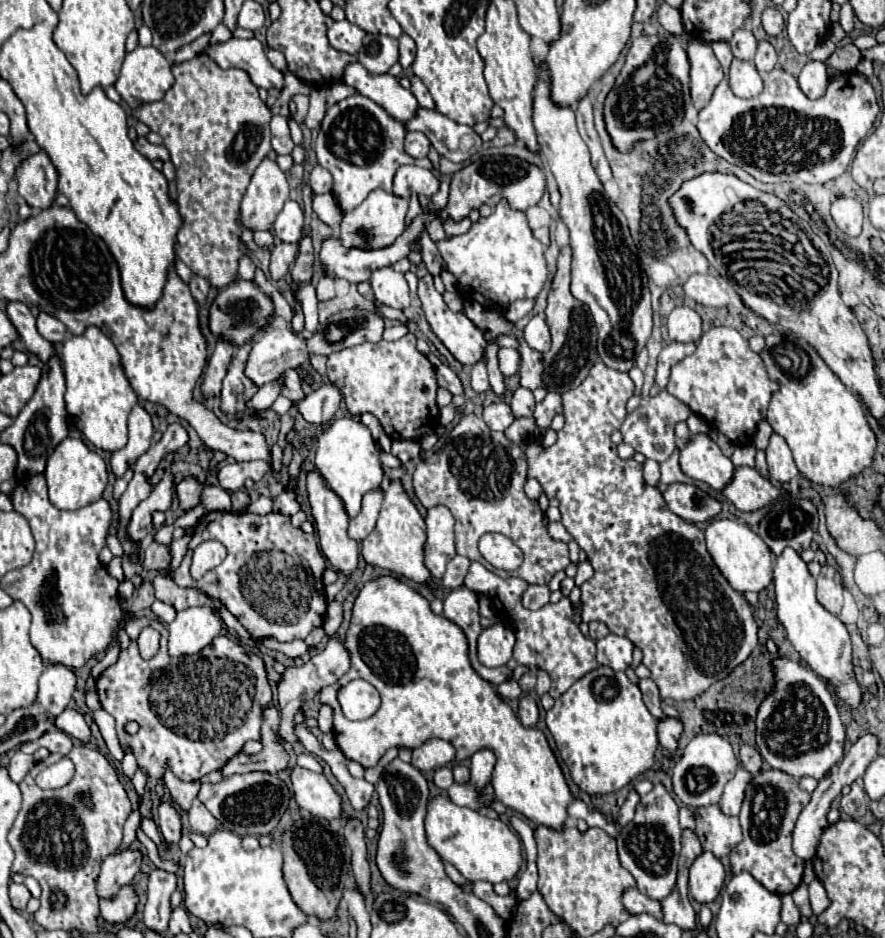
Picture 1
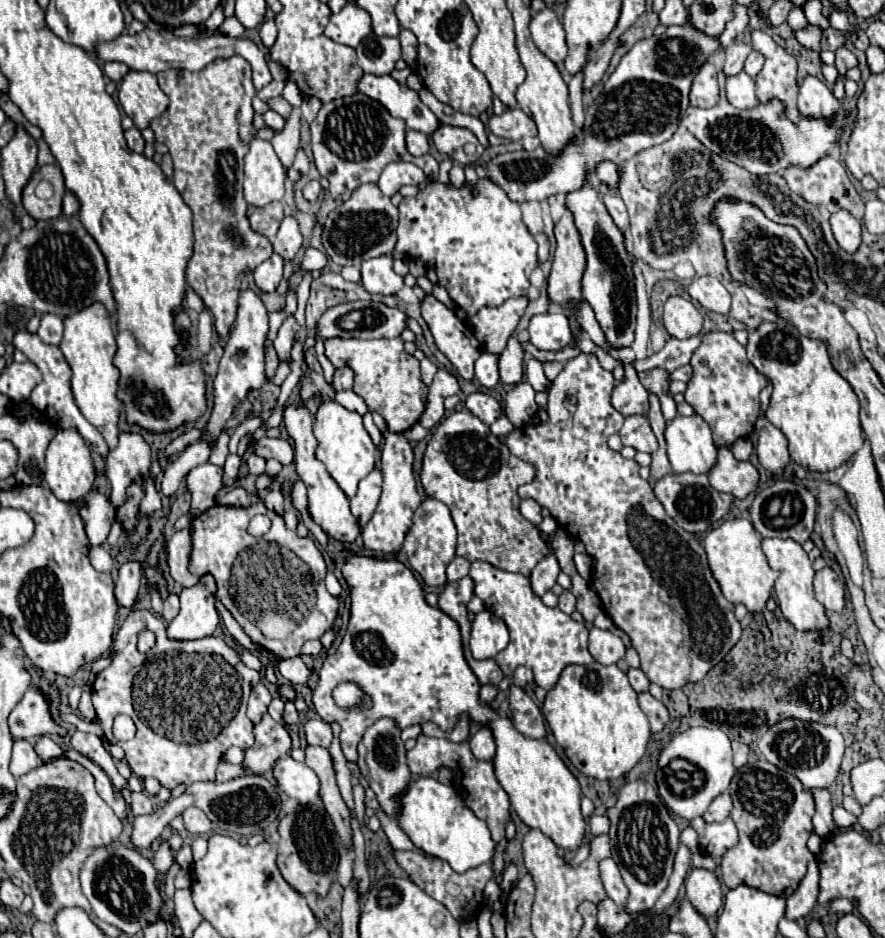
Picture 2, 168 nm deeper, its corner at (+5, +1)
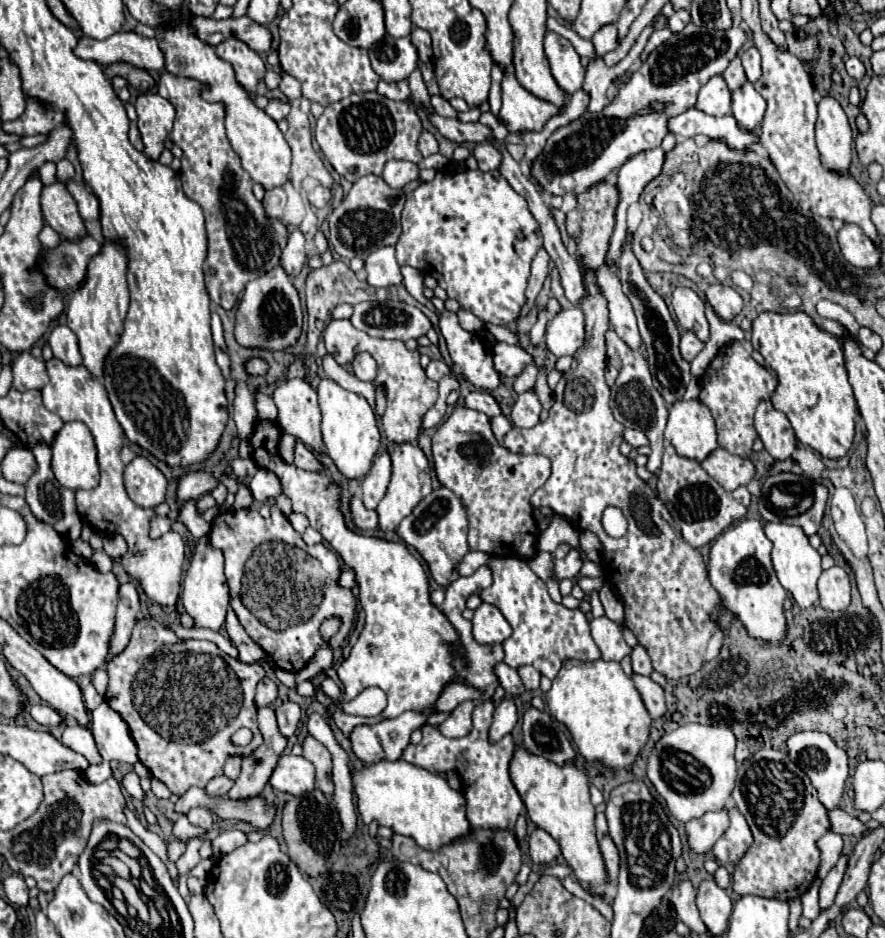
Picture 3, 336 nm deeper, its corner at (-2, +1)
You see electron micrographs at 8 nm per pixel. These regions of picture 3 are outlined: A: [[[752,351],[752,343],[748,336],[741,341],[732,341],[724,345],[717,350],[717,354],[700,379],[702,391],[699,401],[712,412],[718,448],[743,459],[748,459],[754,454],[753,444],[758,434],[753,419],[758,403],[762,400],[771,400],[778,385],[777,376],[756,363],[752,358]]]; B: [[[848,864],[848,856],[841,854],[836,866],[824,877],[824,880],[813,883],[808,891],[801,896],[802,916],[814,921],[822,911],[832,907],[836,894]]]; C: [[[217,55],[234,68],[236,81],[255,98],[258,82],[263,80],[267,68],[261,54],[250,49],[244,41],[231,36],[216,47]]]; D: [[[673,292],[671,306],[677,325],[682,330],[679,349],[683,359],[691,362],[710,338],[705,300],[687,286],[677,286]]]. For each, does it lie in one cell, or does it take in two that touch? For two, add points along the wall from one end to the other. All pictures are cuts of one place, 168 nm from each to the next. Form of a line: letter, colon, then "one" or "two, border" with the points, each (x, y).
A: one
B: two, border (819, 883), (818, 906), (820, 912)
C: one
D: two, border (682, 331), (691, 330), (704, 343)

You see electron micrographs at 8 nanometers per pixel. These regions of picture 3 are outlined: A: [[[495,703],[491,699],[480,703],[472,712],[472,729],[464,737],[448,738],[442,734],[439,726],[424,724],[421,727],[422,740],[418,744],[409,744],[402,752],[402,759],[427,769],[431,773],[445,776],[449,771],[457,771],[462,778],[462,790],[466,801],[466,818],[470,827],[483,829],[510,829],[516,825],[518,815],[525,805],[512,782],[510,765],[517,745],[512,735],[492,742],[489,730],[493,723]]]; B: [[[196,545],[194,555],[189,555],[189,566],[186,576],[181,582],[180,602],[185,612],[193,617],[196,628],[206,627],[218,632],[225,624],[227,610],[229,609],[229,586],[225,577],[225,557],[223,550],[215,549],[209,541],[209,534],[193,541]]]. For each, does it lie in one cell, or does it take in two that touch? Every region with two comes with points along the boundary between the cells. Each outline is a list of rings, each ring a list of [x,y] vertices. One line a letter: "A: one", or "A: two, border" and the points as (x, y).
A: one
B: one

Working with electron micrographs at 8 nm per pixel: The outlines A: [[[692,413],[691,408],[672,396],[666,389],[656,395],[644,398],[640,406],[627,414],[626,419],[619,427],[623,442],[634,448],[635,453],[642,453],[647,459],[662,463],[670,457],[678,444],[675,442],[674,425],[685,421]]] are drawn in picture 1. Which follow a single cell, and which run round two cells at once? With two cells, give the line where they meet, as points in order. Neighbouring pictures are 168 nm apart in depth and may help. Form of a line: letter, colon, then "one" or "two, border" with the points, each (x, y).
A: one

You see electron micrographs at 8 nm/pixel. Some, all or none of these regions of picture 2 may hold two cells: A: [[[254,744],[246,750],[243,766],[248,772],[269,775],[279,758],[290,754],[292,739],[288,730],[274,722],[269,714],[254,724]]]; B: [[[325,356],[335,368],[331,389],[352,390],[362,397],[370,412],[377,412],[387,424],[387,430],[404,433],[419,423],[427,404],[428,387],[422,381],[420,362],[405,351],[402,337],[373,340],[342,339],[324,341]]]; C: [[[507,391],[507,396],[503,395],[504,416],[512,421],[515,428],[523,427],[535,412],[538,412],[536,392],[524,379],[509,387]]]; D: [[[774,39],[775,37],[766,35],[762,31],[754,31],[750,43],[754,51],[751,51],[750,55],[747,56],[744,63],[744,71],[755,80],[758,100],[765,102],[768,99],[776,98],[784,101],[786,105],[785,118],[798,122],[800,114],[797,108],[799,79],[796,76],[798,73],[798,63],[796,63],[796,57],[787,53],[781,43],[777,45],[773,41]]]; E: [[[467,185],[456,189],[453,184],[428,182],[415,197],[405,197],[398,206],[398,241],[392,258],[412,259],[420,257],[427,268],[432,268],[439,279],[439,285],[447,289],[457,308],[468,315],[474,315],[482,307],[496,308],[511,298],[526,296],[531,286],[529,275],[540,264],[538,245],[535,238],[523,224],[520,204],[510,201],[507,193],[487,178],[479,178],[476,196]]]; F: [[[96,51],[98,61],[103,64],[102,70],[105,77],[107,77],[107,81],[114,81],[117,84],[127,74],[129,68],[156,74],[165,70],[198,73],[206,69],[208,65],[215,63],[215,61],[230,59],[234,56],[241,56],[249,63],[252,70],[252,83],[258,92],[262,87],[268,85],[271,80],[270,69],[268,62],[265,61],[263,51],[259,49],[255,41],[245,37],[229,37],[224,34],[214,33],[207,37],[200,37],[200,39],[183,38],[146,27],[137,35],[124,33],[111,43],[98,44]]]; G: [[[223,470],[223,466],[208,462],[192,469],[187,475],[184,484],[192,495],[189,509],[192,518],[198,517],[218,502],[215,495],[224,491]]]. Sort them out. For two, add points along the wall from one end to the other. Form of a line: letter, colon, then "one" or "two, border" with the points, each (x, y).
A: one
B: two, border (335, 370), (347, 366), (352, 371), (352, 389)
C: one
D: two, border (754, 50), (756, 49), (764, 57), (764, 62), (759, 72), (753, 77)
E: one
F: two, border (102, 63), (118, 60), (124, 62), (129, 67)
G: one

